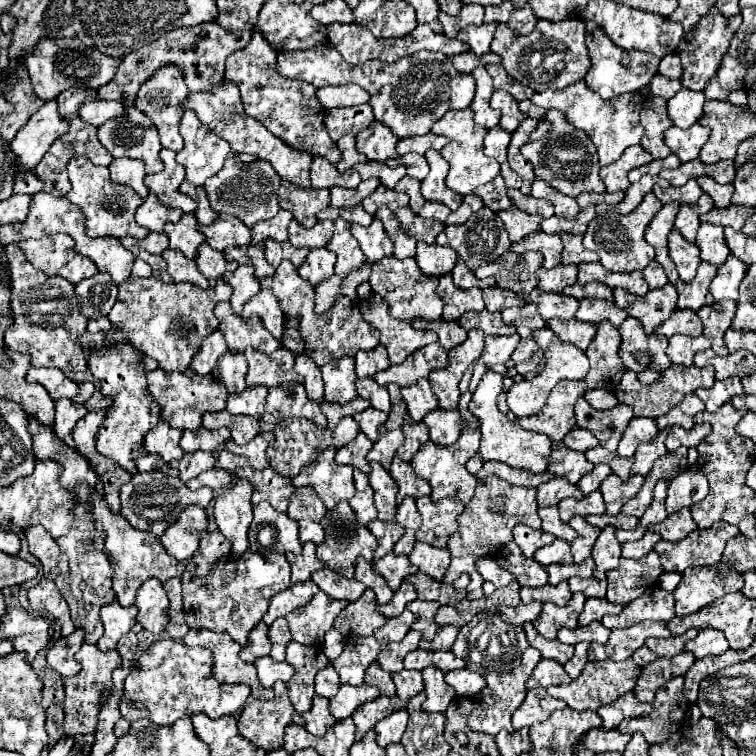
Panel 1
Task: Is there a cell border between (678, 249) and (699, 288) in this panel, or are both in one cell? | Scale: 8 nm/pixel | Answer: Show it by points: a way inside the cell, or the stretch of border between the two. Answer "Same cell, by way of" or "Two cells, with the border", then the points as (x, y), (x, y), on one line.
Two cells, with the border (680, 279), (683, 282), (692, 282), (695, 279), (697, 270), (699, 269), (699, 266), (702, 264), (702, 261)

